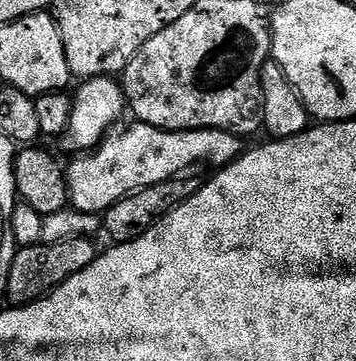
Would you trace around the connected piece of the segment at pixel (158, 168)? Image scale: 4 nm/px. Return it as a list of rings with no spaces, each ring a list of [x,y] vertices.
[[[137,120],[131,123],[127,130],[119,129],[107,134],[93,150],[74,156],[70,166],[65,167],[69,205],[73,209],[85,214],[105,215],[106,210],[112,208],[112,204],[116,204],[124,196],[135,194],[137,190],[143,190],[152,184],[177,179],[185,175],[182,173],[189,166],[198,166],[201,162],[207,162],[208,165],[214,166],[213,168],[227,166],[244,150],[243,139],[237,134],[229,134],[227,130],[161,130],[152,124],[144,124]]]

